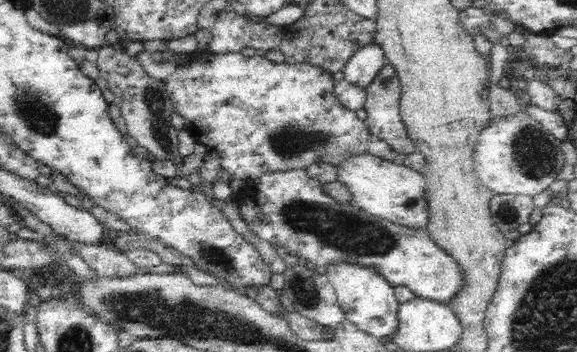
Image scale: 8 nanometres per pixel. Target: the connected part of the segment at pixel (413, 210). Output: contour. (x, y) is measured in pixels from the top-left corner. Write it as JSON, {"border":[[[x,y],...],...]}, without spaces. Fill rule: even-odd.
{"border":[[[370,153],[345,157],[335,168],[337,181],[342,182],[351,194],[350,204],[358,206],[365,213],[400,226],[416,228],[425,227],[430,220],[426,178],[420,171]]]}

